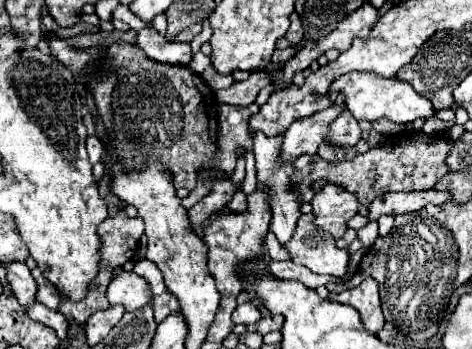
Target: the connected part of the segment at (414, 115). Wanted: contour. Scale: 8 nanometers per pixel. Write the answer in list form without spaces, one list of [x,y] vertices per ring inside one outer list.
[[[346,73],[344,77],[340,77],[338,81],[334,81],[332,91],[344,93],[346,97],[346,107],[348,111],[358,119],[358,121],[378,121],[382,117],[394,121],[394,123],[412,123],[420,117],[432,117],[434,115],[434,107],[432,103],[418,95],[412,85],[402,83],[398,79],[384,79],[380,75],[374,73]]]

